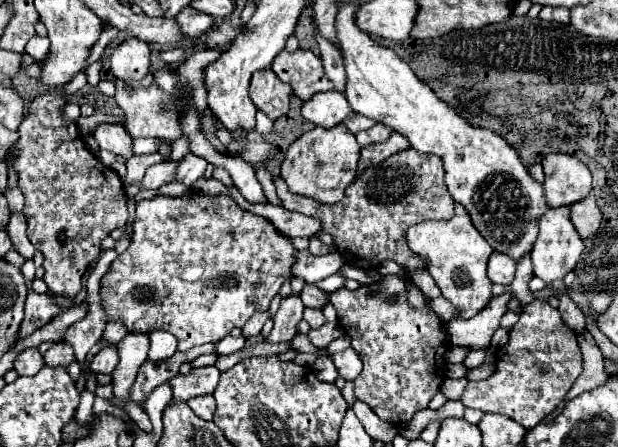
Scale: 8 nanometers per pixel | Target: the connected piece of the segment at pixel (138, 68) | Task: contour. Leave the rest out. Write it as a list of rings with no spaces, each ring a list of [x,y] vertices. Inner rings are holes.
[[[138,38],[124,40],[110,56],[110,70],[118,80],[140,82],[150,70],[150,46]]]

